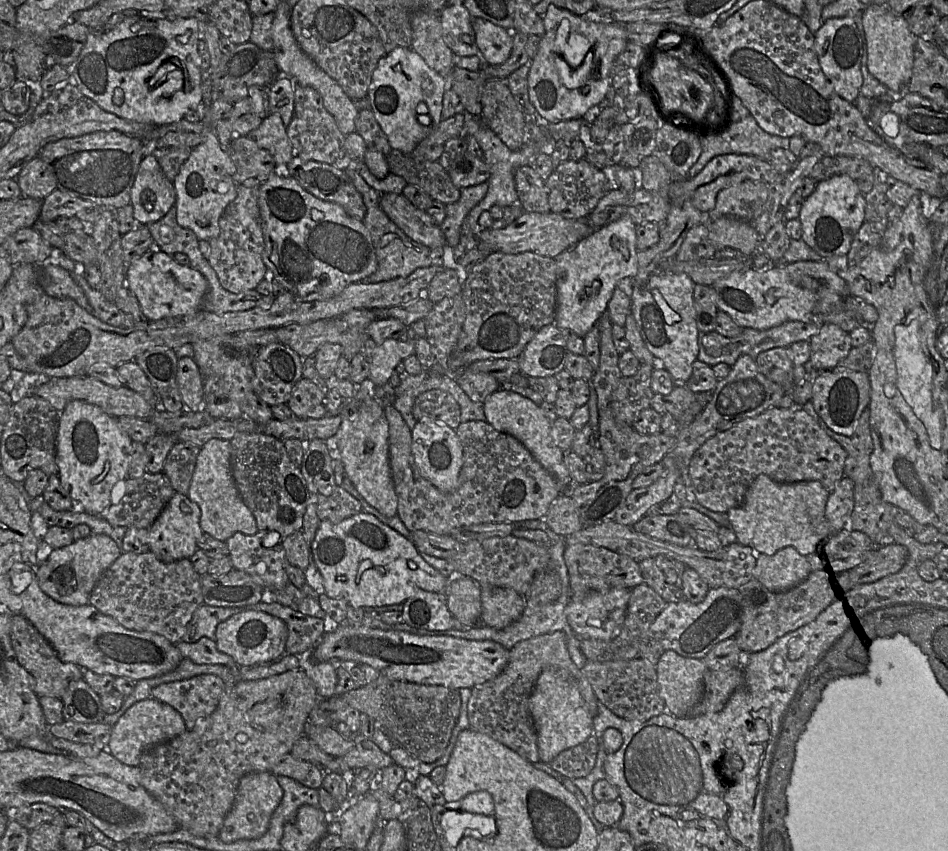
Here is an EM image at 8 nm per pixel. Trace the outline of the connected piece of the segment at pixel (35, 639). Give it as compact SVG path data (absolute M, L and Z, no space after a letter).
M11 614L11 642L17 661L33 677L39 697L61 699L69 683L83 679L83 669L74 663L63 662L46 638L22 615Z

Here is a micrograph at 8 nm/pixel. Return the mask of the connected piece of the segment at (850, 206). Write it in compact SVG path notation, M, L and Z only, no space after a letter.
M847 175L818 181L813 192L804 199L798 219L802 228L801 239L822 259L846 256L854 235L865 221L865 195L859 190L856 180Z

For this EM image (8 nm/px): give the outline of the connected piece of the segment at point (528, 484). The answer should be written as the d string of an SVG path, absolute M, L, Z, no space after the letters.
M392 398L383 400L384 403L389 426L390 468L398 498L397 515L408 530L423 530L439 535L450 535L455 529L473 524L487 522L521 523L544 519L552 502L562 493L562 489L555 478L542 467L519 440L506 432L496 430L486 421L476 420L461 422L455 430L463 451L463 464L457 488L452 492L439 490L421 475L412 454L411 430L400 412L392 405Z

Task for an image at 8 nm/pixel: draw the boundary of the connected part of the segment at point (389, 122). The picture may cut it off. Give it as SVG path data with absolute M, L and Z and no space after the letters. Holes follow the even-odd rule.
M398 47L381 58L373 72L367 99L375 120L387 137L393 150L410 154L443 120L443 96L447 80L431 69L424 59L411 48ZM424 102L431 118L429 126L419 122L417 105Z

